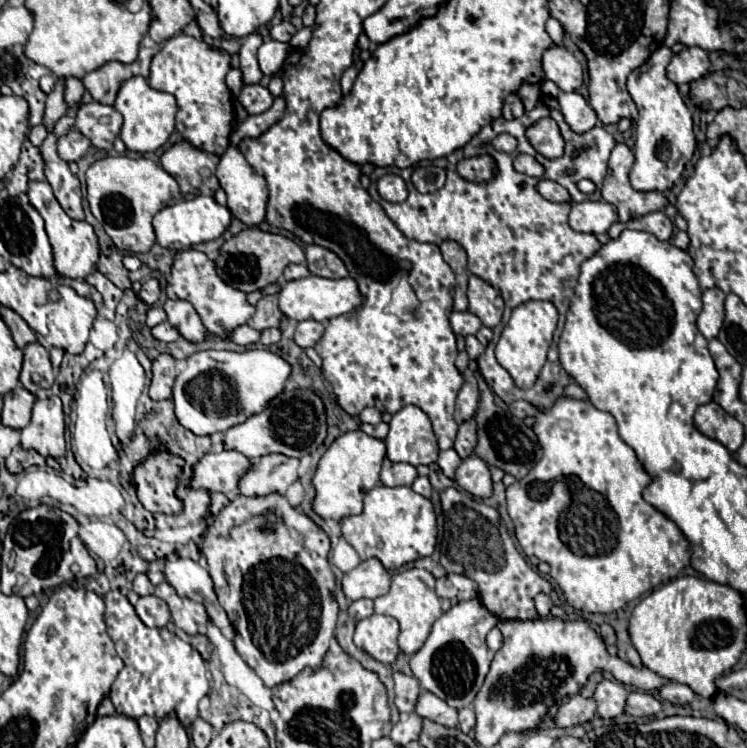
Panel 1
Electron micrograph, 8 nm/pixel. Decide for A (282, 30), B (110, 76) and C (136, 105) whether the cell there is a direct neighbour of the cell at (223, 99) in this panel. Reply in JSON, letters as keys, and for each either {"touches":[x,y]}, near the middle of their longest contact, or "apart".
{"A":"apart","B":{"touches":[151,59]},"C":{"touches":[168,93]}}

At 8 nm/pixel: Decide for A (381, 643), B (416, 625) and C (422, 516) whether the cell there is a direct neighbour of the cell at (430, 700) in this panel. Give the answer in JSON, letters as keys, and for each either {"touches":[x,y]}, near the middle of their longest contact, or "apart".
{"A":"apart","B":"apart","C":"apart"}

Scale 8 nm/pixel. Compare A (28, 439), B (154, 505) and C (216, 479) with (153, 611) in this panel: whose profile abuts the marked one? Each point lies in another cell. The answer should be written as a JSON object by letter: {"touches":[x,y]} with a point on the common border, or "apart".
{"A":"apart","B":"apart","C":"apart"}

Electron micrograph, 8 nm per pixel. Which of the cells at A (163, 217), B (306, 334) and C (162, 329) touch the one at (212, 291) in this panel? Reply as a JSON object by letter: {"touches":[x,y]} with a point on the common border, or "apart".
{"A":{"touches":[182,249]},"B":"apart","C":"apart"}

